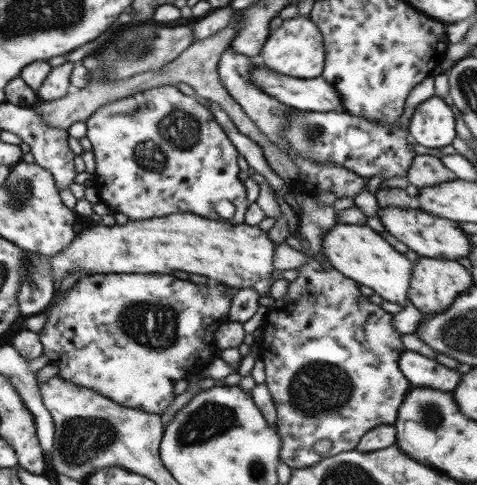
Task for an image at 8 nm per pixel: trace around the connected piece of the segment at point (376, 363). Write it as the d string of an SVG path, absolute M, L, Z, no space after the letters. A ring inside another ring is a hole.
M296 192L296 202L301 207L301 213L298 215L299 224L296 230L296 235L301 241L302 248L306 250L306 263L298 269L298 278L293 282L289 282L286 294L280 298L275 299L274 304L270 306L266 313L265 319L261 324L262 339L257 343L259 348L259 357L265 366L265 383L270 390L272 400L274 401L277 410L277 430L282 445L280 445L280 459L283 460L291 469L306 468L315 465L324 460L325 458L336 456L337 454L354 450L360 439L373 428L380 427L381 425L394 425L397 420L398 408L402 404L408 390L411 388L409 380L400 371L398 366L398 358L400 354L407 348L404 347L402 339L400 339L400 332L392 324L394 311L388 307L376 305L372 303L369 297L362 295L359 285L354 281L344 276L342 272L336 270L328 262L328 257L322 252L322 240L326 236L326 232L330 232L334 228L335 213L332 206L320 206L316 200L316 196L308 195L303 196L300 192ZM318 440L330 440L331 448L328 452L318 454L314 451L314 444Z

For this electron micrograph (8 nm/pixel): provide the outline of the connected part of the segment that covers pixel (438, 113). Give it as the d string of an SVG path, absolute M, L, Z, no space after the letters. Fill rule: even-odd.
M432 97L420 103L409 124L413 141L428 149L442 149L456 138L454 112L443 98Z

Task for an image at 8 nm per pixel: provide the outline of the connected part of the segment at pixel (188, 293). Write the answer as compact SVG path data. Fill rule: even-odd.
M95 274L79 276L77 282L43 312L46 324L39 332L48 364L58 367L58 377L98 391L102 396L130 408L162 416L174 401L174 385L191 374L202 373L218 350L214 333L228 321L230 286L194 284L170 274Z

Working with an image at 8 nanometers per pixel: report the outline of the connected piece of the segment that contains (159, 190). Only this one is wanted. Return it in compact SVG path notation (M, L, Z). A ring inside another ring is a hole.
M164 85L152 87L131 97L112 101L100 106L88 119L87 137L96 158L94 188L101 202L123 213L131 220L150 220L175 213L191 213L209 220L240 225L250 203L245 184L238 178L236 146L228 138L224 128L218 124L213 112L196 101L186 89ZM220 200L228 200L236 207L232 218L225 220L215 210Z

